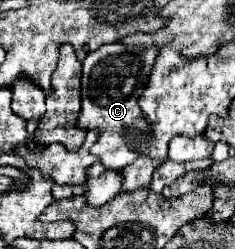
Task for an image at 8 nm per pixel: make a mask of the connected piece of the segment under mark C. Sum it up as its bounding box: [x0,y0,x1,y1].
[78,43,152,169]

